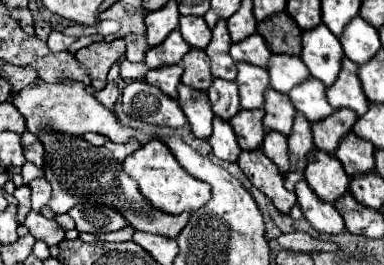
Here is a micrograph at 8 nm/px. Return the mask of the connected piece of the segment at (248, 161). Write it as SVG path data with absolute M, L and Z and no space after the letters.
M258 149L258 151L242 151L238 159L240 169L258 187L266 197L272 199L280 213L290 213L296 205L296 195L286 191L284 177L280 175L278 167Z

